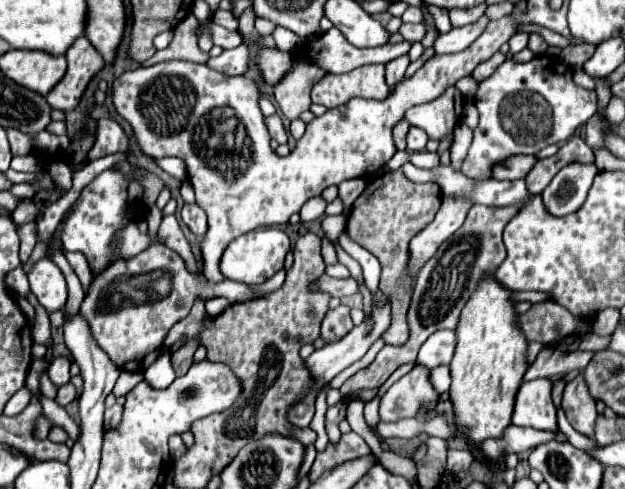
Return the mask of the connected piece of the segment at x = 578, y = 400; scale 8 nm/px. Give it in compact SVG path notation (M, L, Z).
M582 375L566 385L564 399L562 399L562 409L564 409L570 425L578 433L594 439L594 427L596 427L598 413L596 413L594 399L588 395L588 389L586 389L586 383L584 383Z

